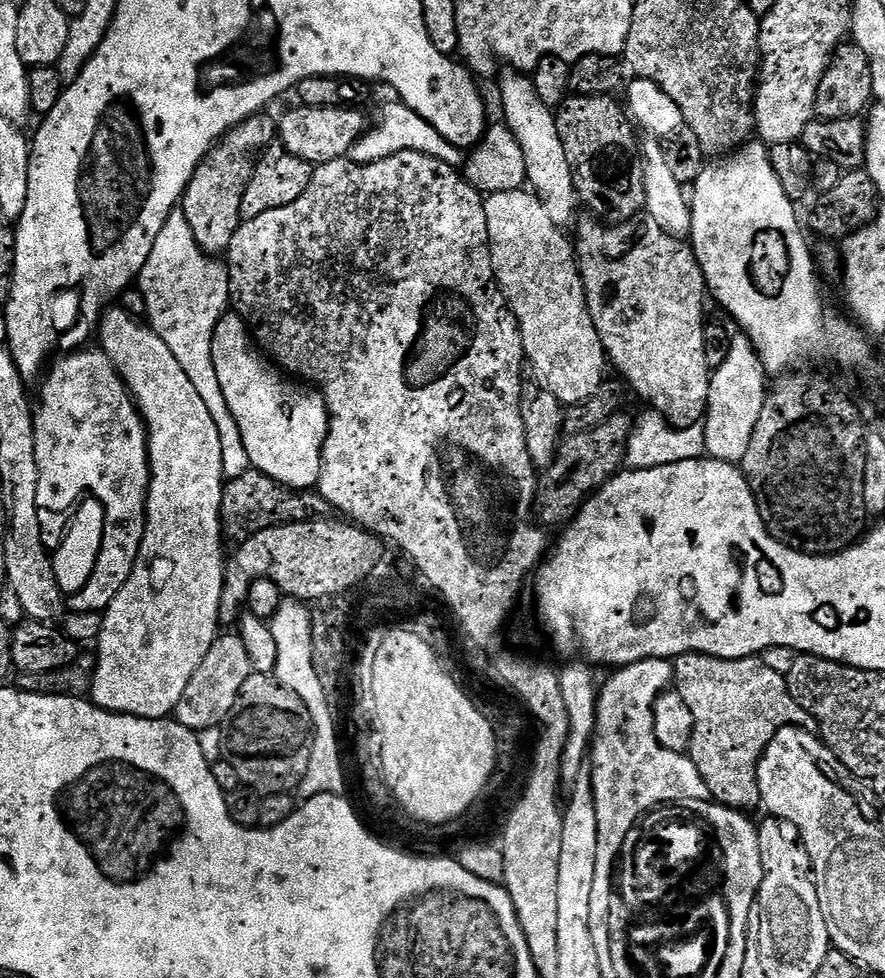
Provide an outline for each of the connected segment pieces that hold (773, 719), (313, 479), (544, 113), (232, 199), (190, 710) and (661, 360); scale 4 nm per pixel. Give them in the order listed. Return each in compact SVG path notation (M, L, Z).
M687 652L674 660L674 684L696 719L696 729L692 735L690 755L698 766L706 782L709 793L721 805L737 810L760 808L760 782L758 768L760 759L768 748L768 743L776 736L779 728L799 726L811 729L814 721L796 699L787 675L772 670L760 656L747 656L737 660L723 660L717 656L707 656L701 652Z
M240 314L232 315L224 315L216 327L212 357L222 394L240 428L251 467L291 488L315 489L324 469L324 443L330 427L328 403L319 391L291 384L296 382L285 378L275 363L264 361L252 349L254 336L247 319Z
M521 72L509 73L504 75L500 82L503 121L523 146L527 158L529 185L547 207L550 218L560 227L569 227L577 206L580 206L580 199L575 184L575 172L558 130L557 115L538 96L535 81L529 75Z
M257 114L243 120L221 140L217 140L203 162L197 166L196 173L184 192L183 214L194 230L196 241L209 254L227 253L230 242L242 223L242 198L256 173L258 157L277 143L278 120L275 115L268 115Z
M240 634L234 636L217 635L216 640L210 646L206 658L202 658L202 666L194 672L194 678L190 680L186 688L186 694L180 699L174 713L175 719L182 726L200 734L203 728L216 728L220 723L227 721L235 713L239 703L242 686L254 674L250 654Z
M640 218L635 222L601 222L599 219L584 220L580 224L580 241L575 241L574 247L578 253L580 277L584 280L584 289L588 291L588 309L592 314L600 341L604 344L607 359L625 376L627 387L632 388L645 400L645 405L651 406L655 411L663 414L664 419L678 428L691 428L699 425L705 419L710 398L710 382L714 367L708 361L706 311L704 312L704 292L706 293L706 281L704 271L700 269L700 263L696 261L696 254L691 247L679 235L672 235L659 221L653 218Z

